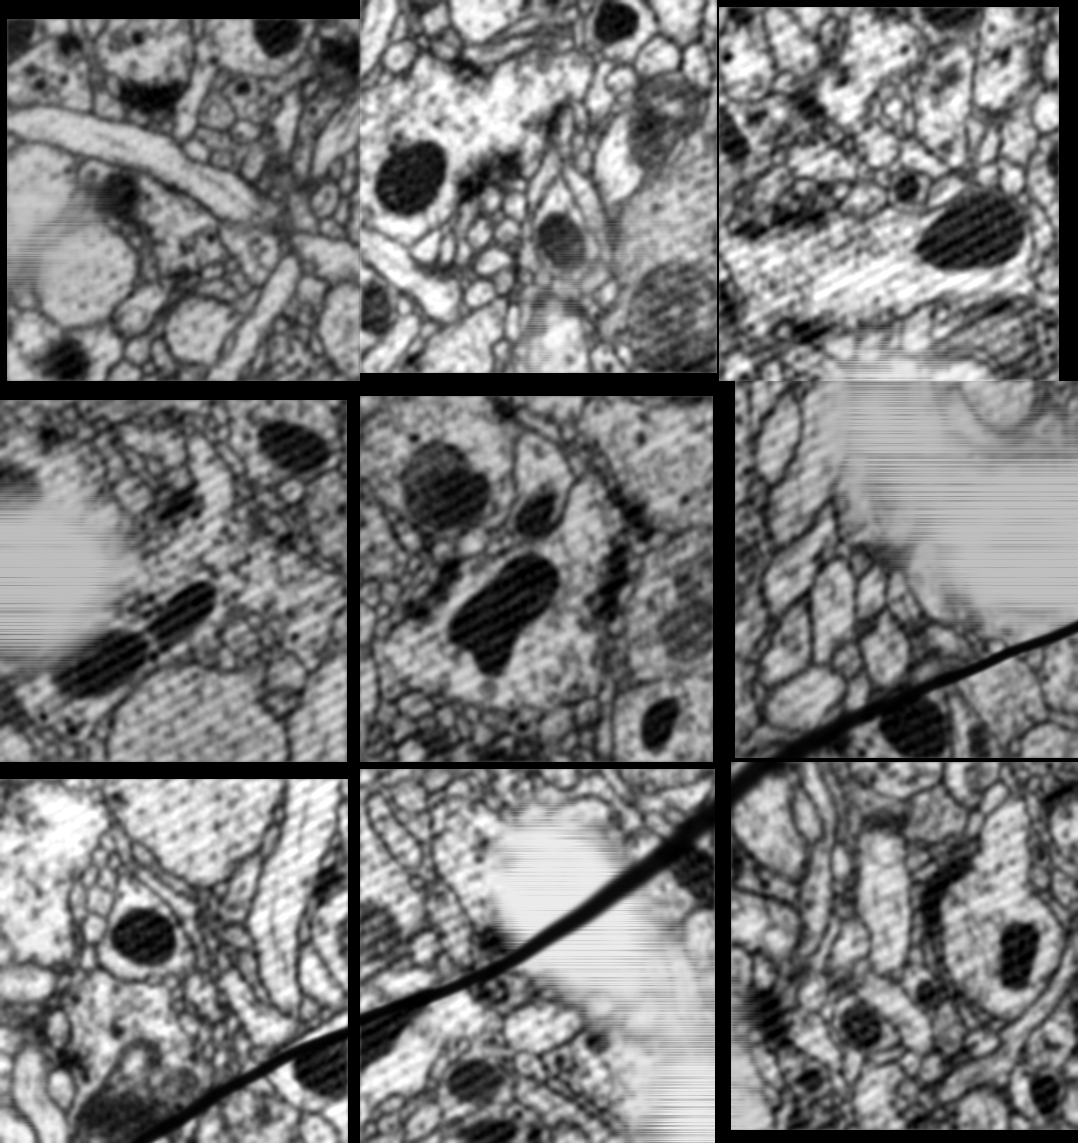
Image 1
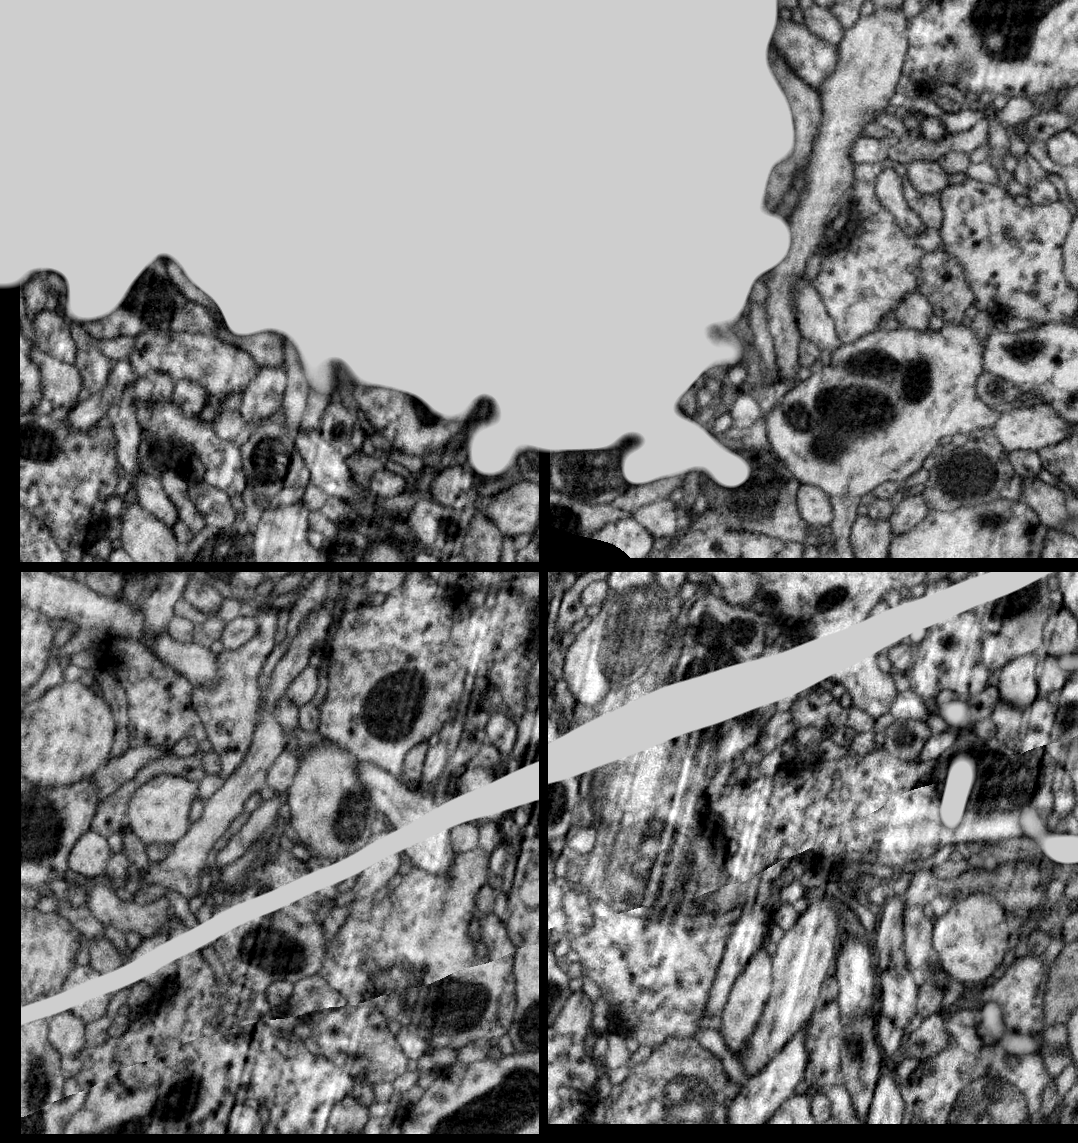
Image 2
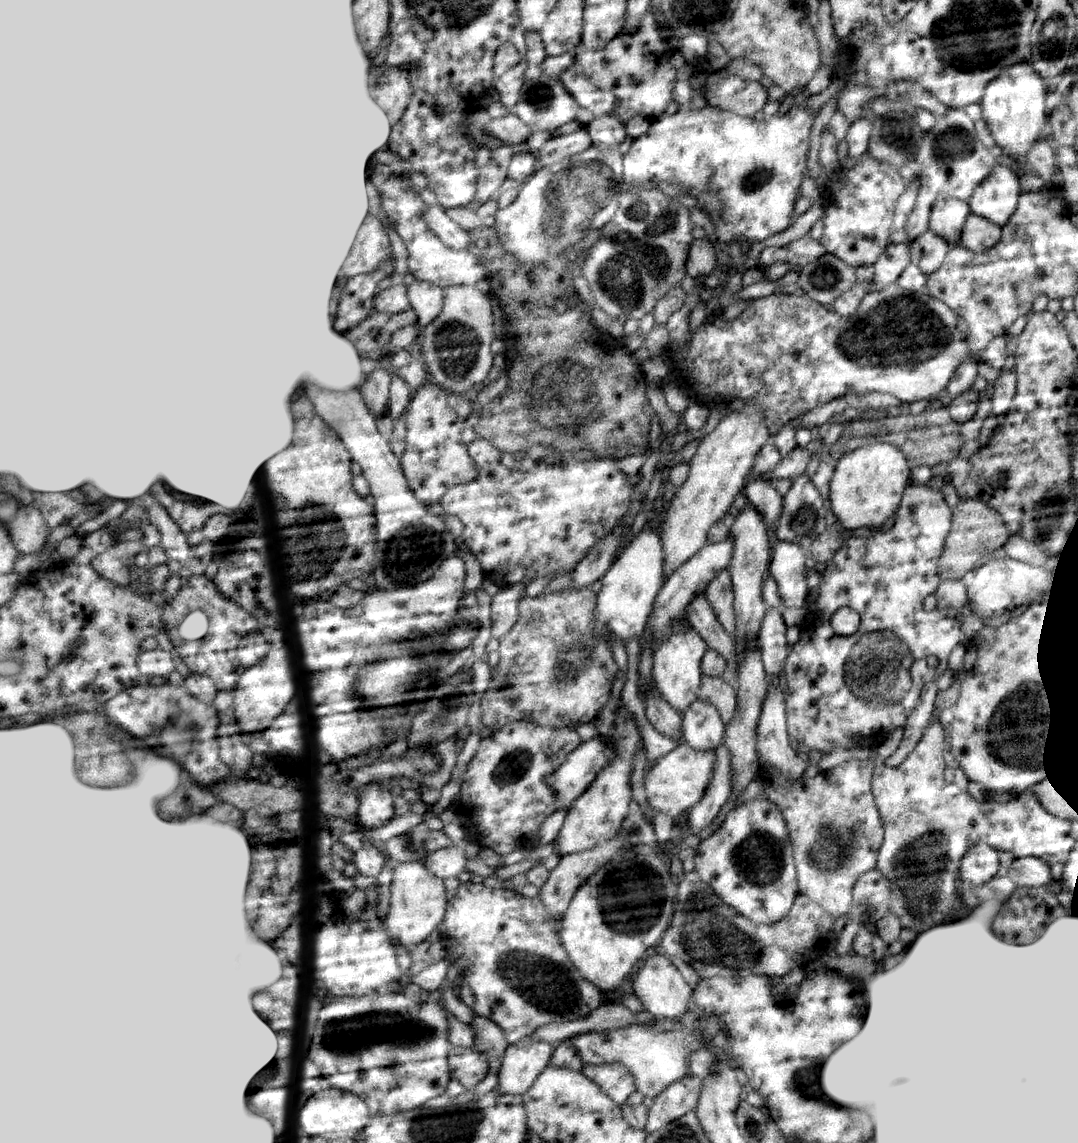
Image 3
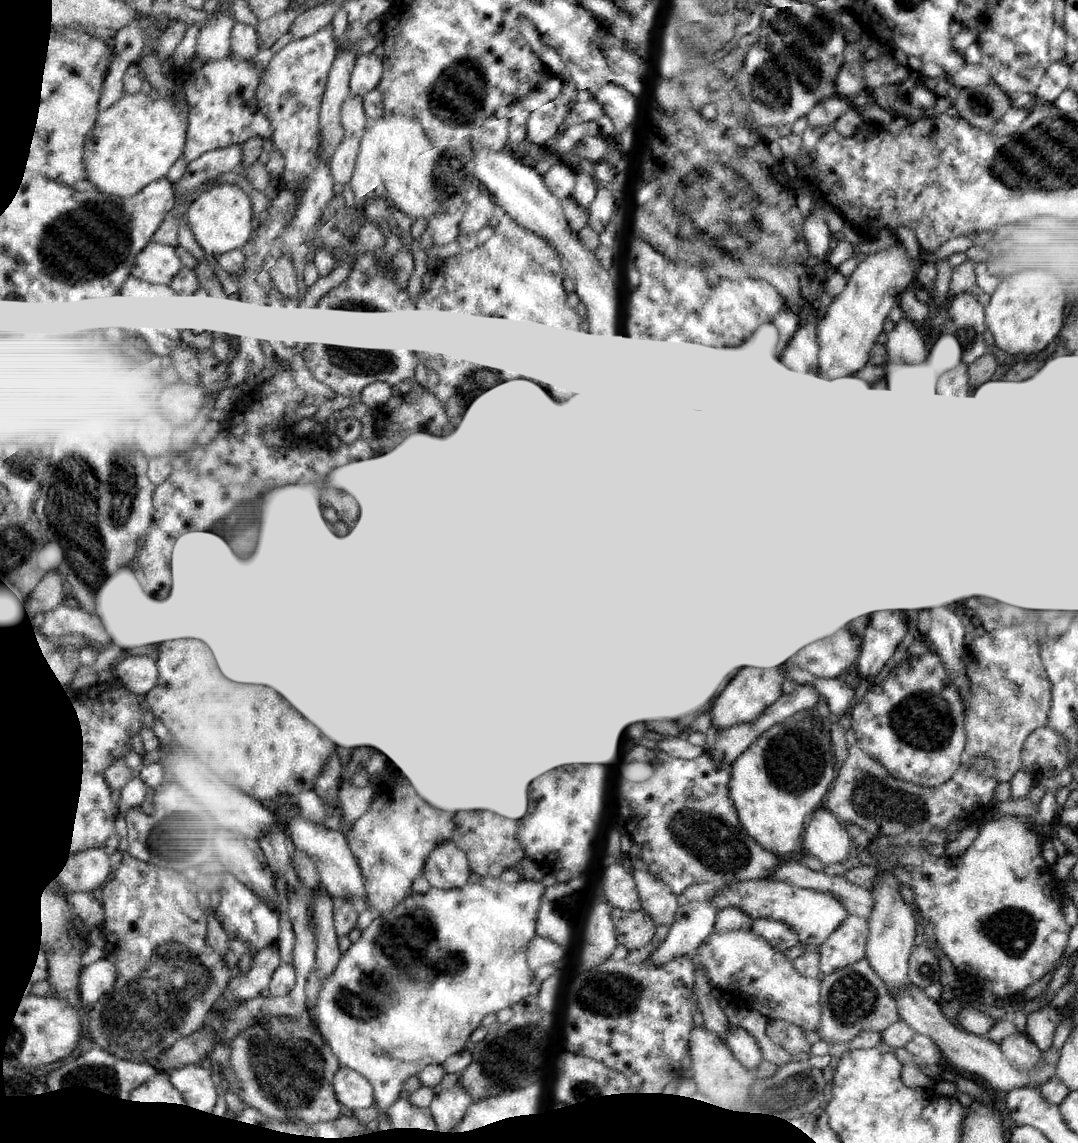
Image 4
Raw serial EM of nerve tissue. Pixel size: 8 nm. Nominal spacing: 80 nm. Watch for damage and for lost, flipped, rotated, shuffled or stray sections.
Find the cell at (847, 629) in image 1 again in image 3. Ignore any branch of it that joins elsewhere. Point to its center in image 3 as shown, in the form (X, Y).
(677, 671)

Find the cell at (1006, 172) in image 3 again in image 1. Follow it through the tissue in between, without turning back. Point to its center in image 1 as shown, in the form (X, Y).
(1054, 67)

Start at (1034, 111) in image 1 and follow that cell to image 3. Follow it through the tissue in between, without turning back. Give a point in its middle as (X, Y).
(978, 235)

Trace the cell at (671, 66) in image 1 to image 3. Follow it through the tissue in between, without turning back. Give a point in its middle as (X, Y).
(558, 149)

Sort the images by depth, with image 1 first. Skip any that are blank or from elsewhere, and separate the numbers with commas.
1, 2, 4, 3

